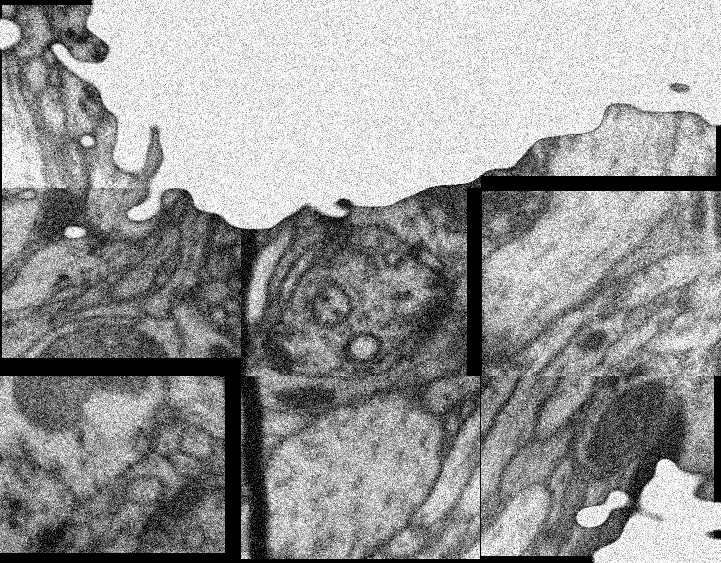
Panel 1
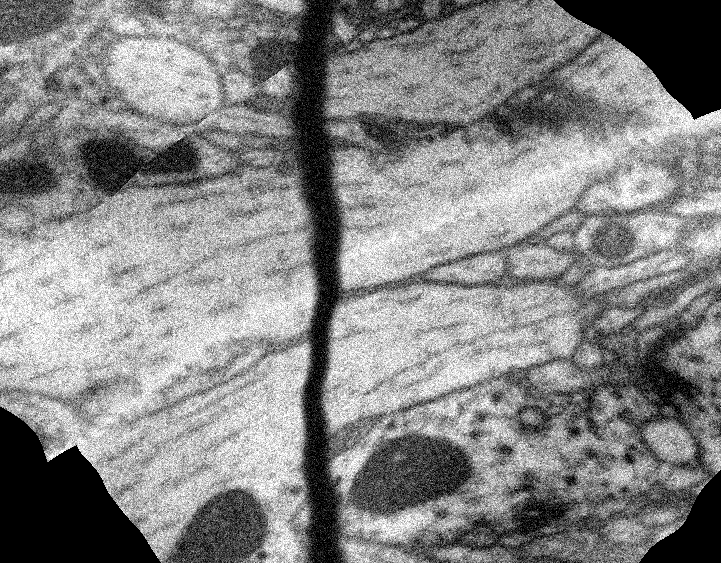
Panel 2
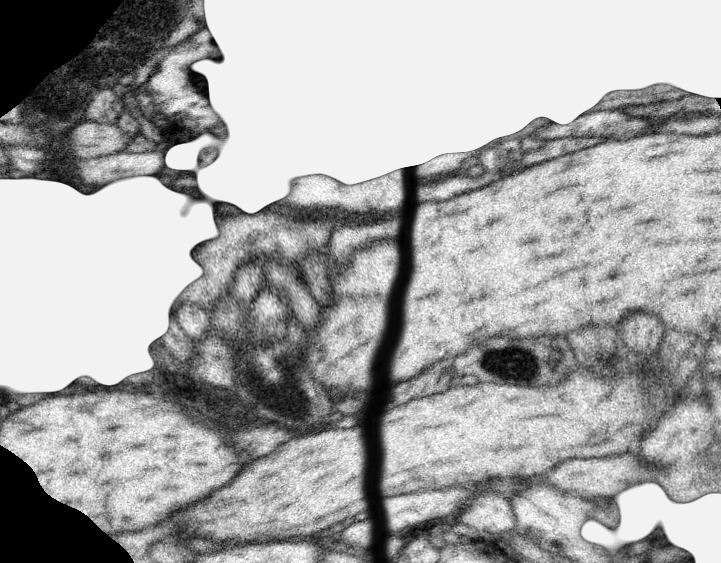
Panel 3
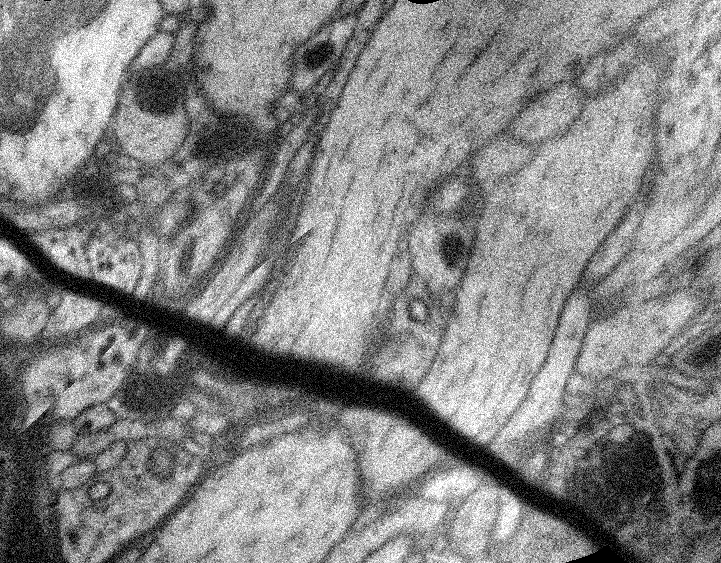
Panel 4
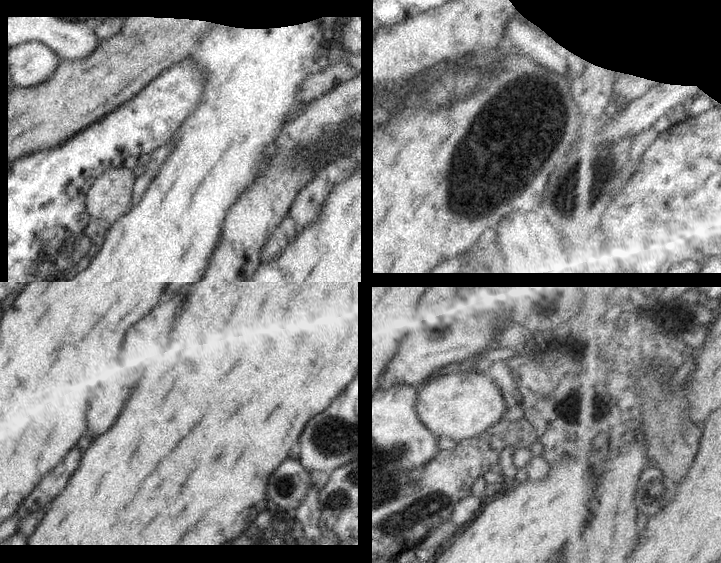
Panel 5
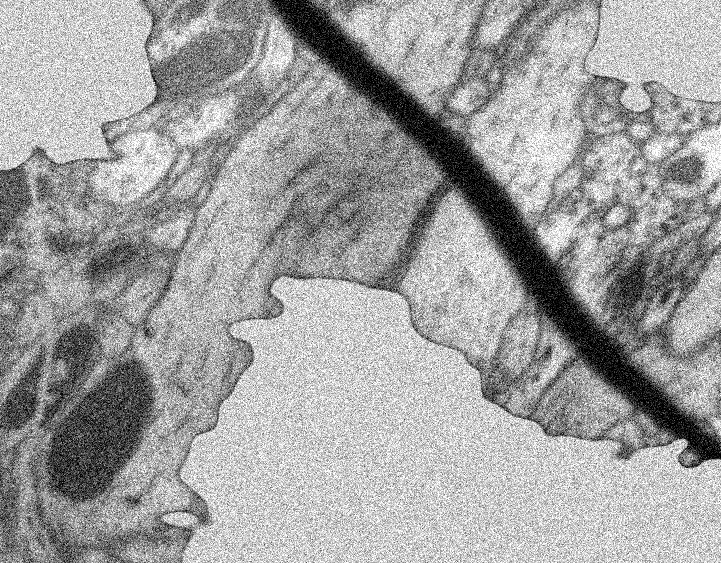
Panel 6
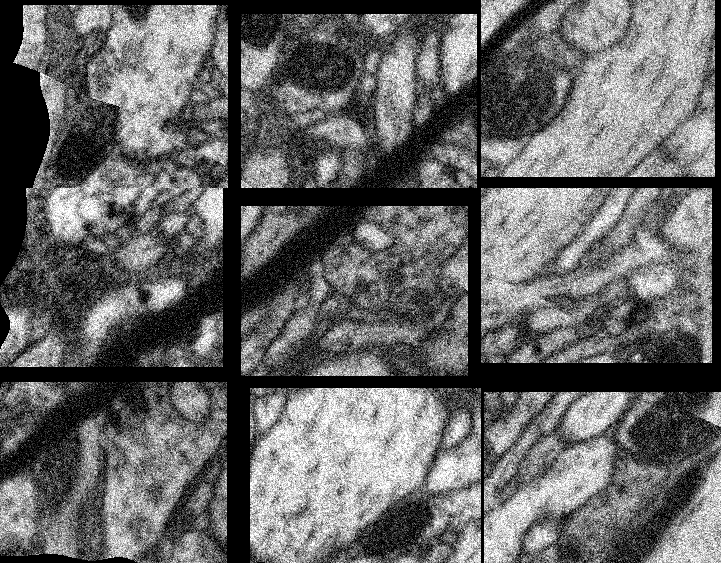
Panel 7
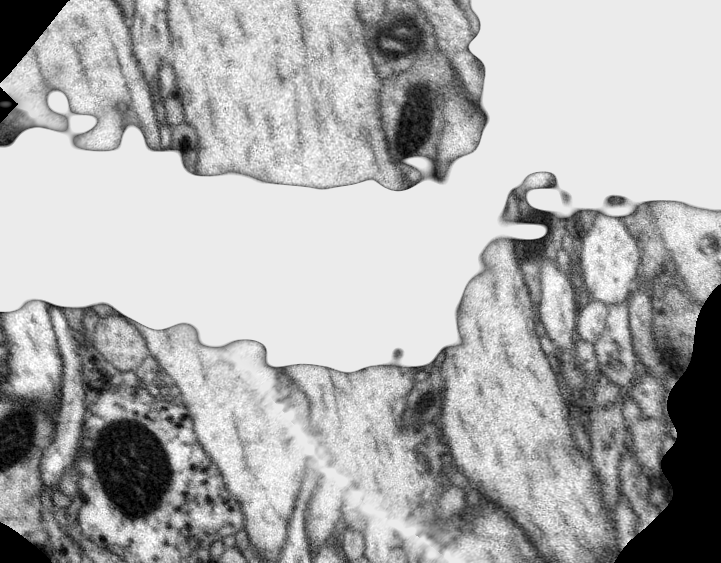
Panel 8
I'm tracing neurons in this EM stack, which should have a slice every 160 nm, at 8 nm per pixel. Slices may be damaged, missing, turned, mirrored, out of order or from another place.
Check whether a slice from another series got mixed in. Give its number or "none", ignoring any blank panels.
none

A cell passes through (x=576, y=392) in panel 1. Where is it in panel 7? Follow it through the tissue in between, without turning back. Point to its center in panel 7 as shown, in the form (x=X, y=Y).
(x=587, y=418)

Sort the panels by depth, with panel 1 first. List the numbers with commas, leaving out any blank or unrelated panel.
1, 7, 4, 3, 8, 2, 6, 5

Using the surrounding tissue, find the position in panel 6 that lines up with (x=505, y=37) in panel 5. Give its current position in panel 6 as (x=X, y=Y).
(x=113, y=528)

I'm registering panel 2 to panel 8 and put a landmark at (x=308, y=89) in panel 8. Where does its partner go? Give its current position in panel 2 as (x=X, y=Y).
(x=145, y=264)

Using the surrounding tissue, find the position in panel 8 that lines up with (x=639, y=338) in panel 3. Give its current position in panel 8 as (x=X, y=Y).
(x=370, y=13)

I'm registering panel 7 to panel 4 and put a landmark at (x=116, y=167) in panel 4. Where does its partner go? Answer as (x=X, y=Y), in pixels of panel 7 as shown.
(x=211, y=85)

